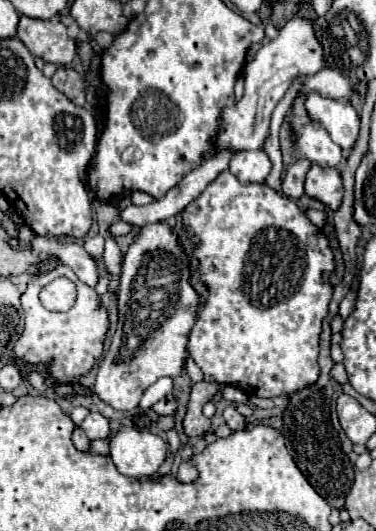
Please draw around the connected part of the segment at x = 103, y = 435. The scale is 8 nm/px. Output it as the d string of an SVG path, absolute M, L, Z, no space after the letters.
M91 412L91 414L81 422L81 428L85 430L85 434L87 434L89 440L97 440L97 438L107 440L109 434L111 434L109 420L107 420L103 414L99 414L99 412Z

